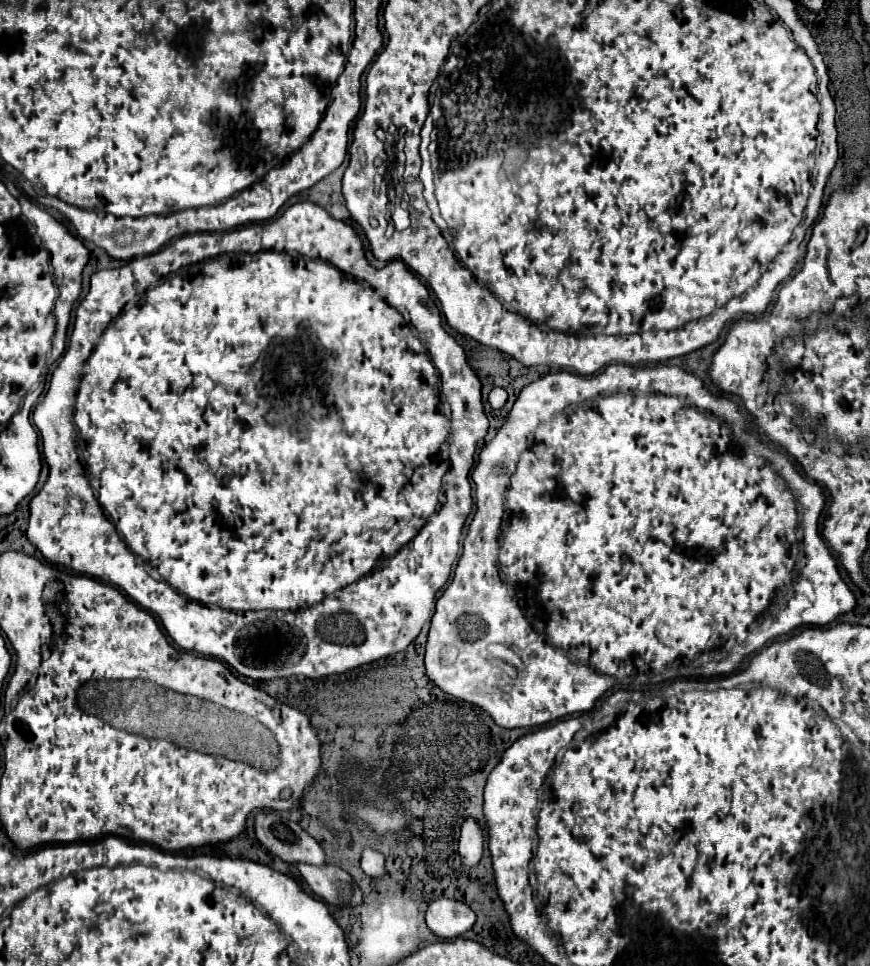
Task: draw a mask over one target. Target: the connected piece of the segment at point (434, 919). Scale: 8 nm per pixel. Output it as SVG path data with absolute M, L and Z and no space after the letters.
M438 898L426 910L428 928L442 940L452 940L472 930L476 914L460 900Z

